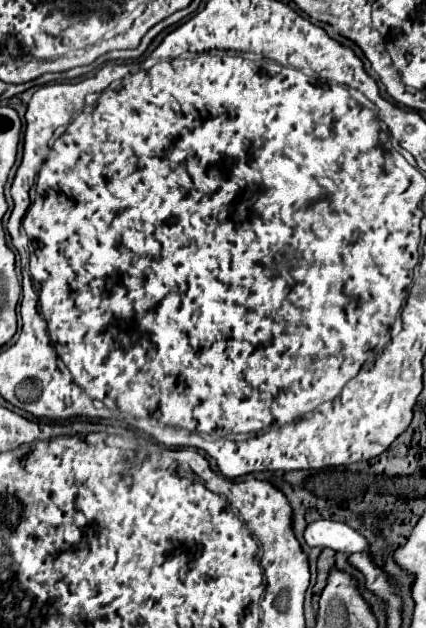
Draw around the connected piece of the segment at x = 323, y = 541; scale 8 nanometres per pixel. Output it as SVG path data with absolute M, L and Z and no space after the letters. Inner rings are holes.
M315 520L305 528L303 534L305 542L309 546L319 546L319 548L331 548L343 554L353 554L361 552L367 548L367 540L353 530L351 526L343 522L333 522L333 520Z

